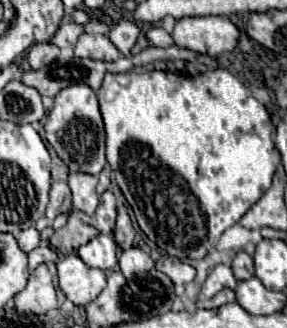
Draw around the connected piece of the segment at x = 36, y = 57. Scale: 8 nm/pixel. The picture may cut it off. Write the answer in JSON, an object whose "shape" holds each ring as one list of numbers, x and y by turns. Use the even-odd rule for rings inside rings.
{"shape":[[36,44,30,48,28,62,32,70,38,70,38,68,44,68,46,64,52,64,58,56,60,56,60,48,56,48,54,44]]}

